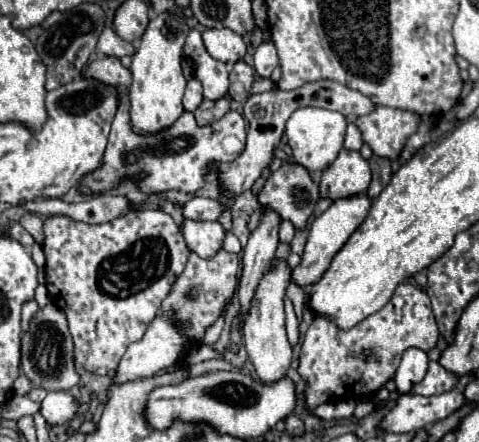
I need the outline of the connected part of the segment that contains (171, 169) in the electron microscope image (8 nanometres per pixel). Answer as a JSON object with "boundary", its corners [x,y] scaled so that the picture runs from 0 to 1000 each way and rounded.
{"boundary":[[[203,131],[182,154],[186,176],[203,176],[211,186],[228,186],[253,204],[253,240],[244,249],[244,262],[232,285],[228,326],[219,339],[215,376],[211,385],[198,385],[194,394],[182,394],[169,412],[169,434],[215,434],[244,421],[248,407],[269,403],[286,389],[303,389],[303,407],[286,412],[290,425],[307,439],[324,434],[349,434],[349,430],[378,430],[378,434],[407,434],[428,416],[432,385],[428,376],[436,367],[449,371],[482,371],[511,335],[511,267],[495,249],[478,249],[461,271],[445,276],[441,285],[415,290],[407,281],[407,267],[399,253],[382,253],[378,267],[336,303],[315,308],[290,308],[278,303],[269,285],[269,231],[265,231],[265,199],[273,190],[273,163],[253,149],[248,131]]]}

